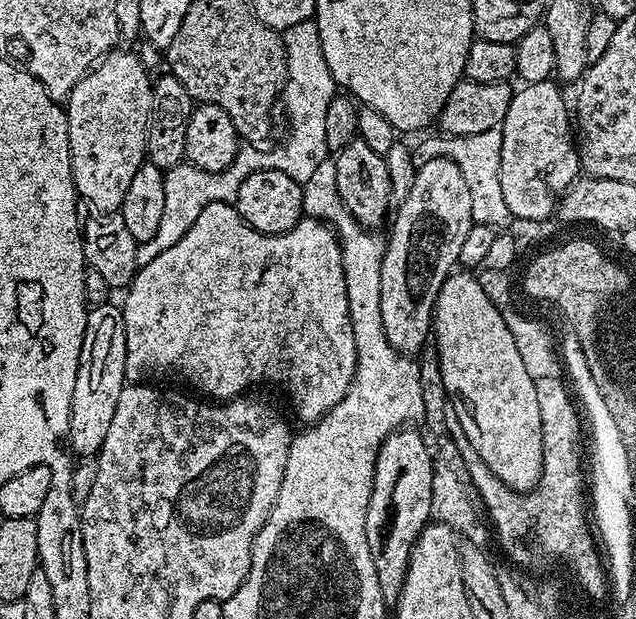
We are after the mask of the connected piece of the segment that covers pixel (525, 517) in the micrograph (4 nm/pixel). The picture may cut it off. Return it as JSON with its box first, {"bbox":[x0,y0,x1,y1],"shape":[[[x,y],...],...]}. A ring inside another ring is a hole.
{"bbox":[447,378,611,600],"shape":[[[561,378],[539,379],[535,381],[535,400],[539,400],[539,416],[543,432],[543,468],[537,489],[525,492],[514,492],[501,483],[499,479],[483,464],[479,452],[471,448],[467,440],[467,432],[463,432],[463,424],[459,424],[459,416],[455,416],[455,408],[447,408],[448,440],[453,441],[461,462],[465,465],[467,482],[481,497],[483,505],[489,509],[489,518],[495,532],[495,542],[501,545],[501,550],[510,563],[532,563],[537,559],[556,556],[565,561],[571,561],[573,570],[581,577],[589,591],[593,591],[599,600],[605,598],[611,590],[611,580],[603,580],[607,573],[607,562],[599,549],[599,538],[591,521],[591,510],[587,505],[587,488],[579,488],[579,480],[583,477],[581,471],[581,456],[583,448],[577,442],[577,422],[573,422],[573,410],[569,410],[572,401],[570,387],[564,386]],[[547,442],[571,442],[569,456],[559,456],[551,450],[551,462],[547,456]]]}

